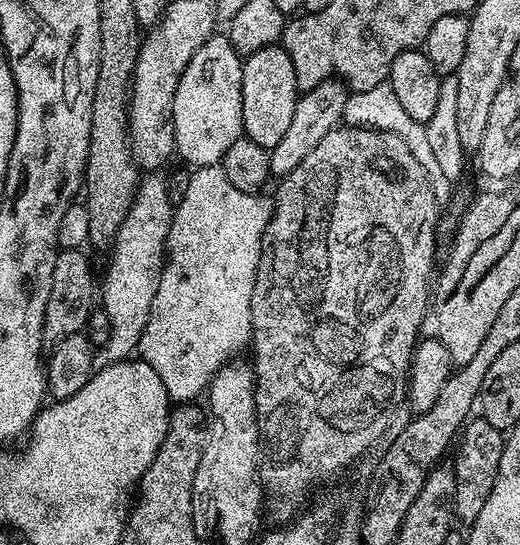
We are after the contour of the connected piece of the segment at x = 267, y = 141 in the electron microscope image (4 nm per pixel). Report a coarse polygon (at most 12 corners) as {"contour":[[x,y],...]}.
{"contour":[[280,43],[244,57],[243,132],[272,150],[295,118]]}

